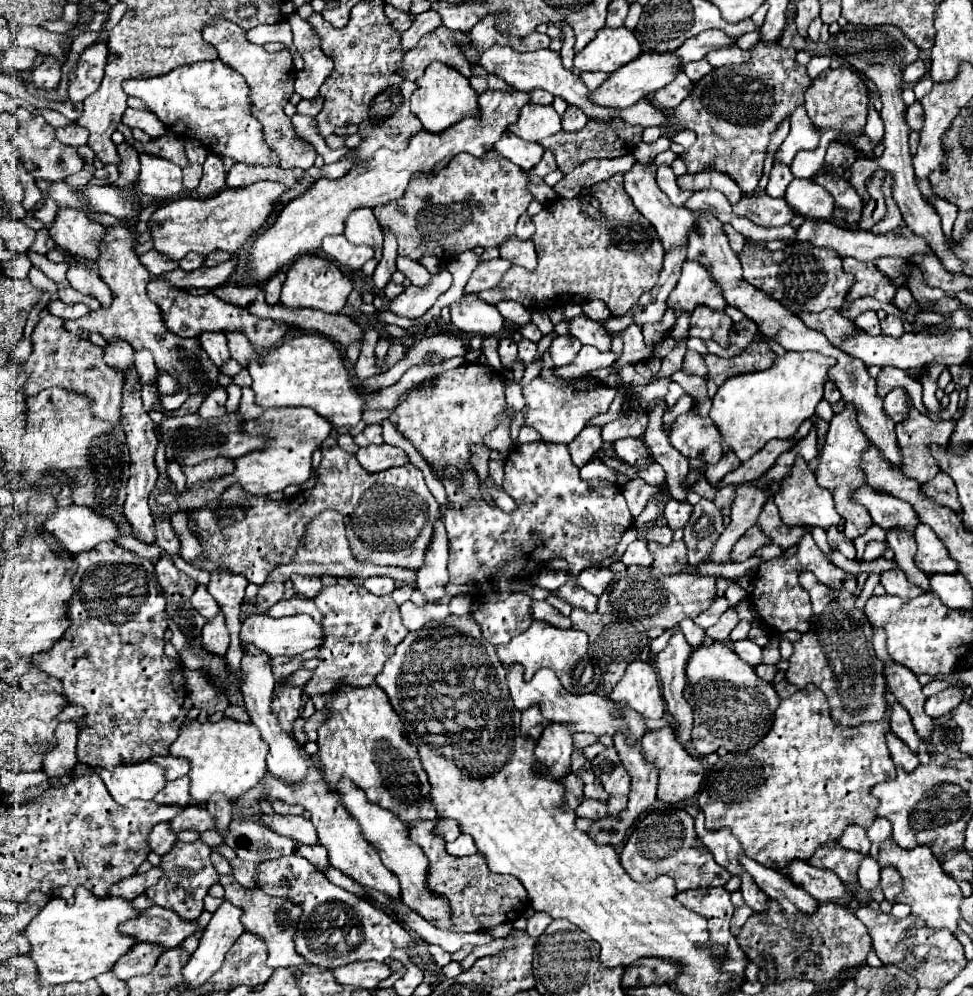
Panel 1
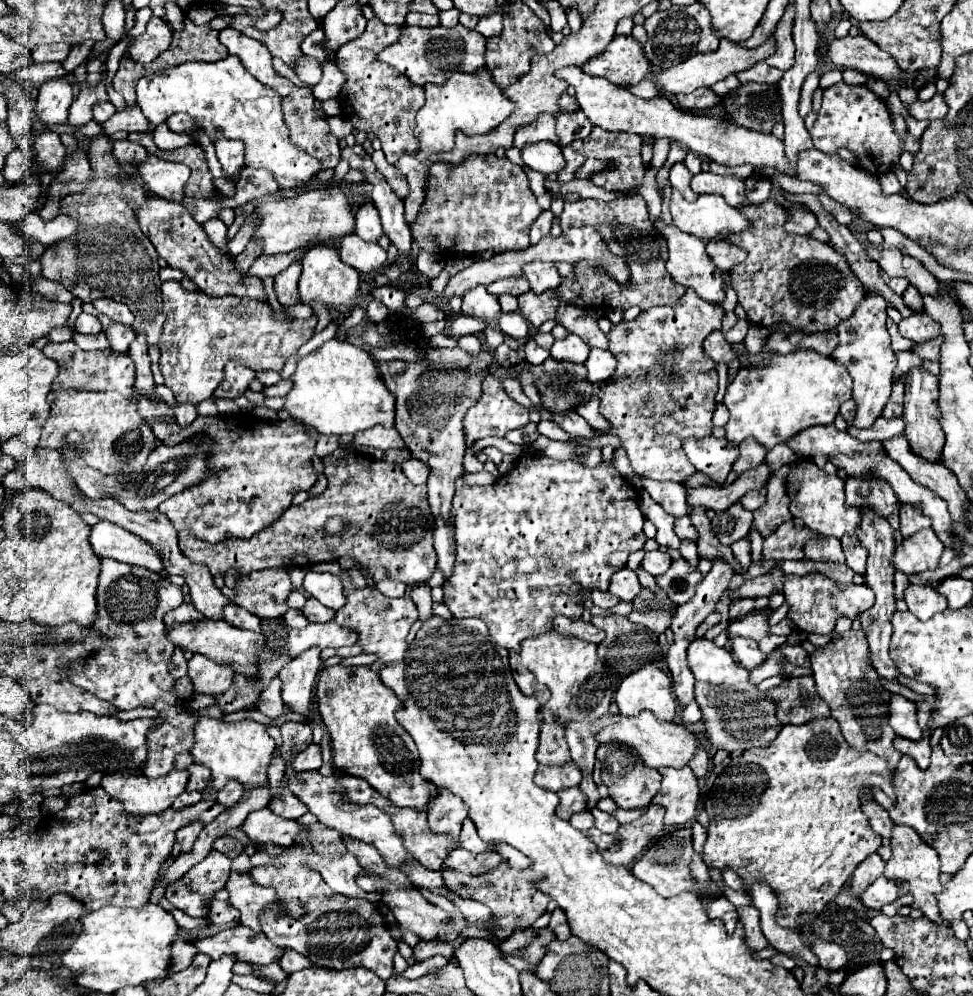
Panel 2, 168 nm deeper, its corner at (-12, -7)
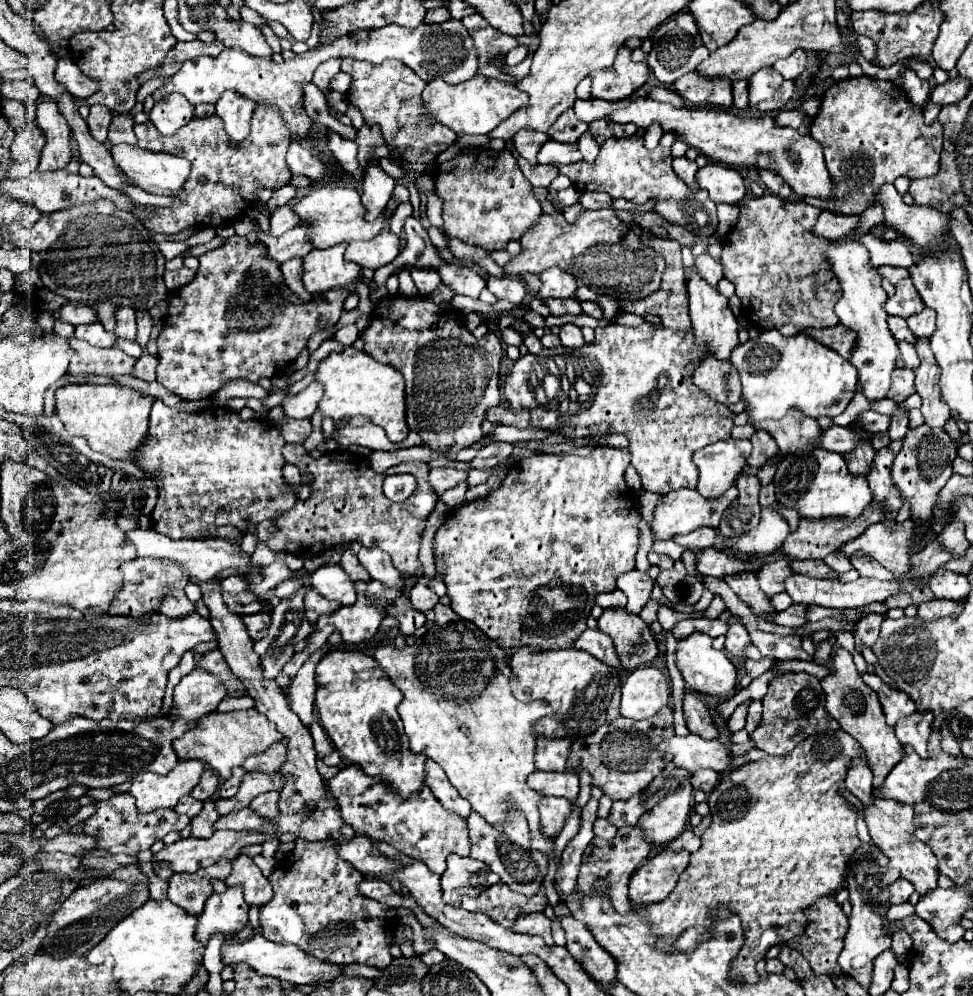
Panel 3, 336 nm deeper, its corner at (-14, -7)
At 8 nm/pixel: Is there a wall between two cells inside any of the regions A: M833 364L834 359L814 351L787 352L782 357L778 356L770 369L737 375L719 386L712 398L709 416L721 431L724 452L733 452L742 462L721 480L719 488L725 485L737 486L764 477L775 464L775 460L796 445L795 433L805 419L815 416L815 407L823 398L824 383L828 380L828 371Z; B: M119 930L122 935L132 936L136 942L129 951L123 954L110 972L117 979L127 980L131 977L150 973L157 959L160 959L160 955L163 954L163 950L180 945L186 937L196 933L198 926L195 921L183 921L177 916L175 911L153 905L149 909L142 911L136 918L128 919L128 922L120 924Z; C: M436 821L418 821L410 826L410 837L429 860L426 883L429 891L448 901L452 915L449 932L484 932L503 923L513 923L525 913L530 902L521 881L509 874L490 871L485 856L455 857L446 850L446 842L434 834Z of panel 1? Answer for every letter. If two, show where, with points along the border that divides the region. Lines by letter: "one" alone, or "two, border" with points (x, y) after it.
A: two, border (793, 436), (773, 438), (742, 462)
B: two, border (136, 942), (151, 942), (164, 949)
C: one

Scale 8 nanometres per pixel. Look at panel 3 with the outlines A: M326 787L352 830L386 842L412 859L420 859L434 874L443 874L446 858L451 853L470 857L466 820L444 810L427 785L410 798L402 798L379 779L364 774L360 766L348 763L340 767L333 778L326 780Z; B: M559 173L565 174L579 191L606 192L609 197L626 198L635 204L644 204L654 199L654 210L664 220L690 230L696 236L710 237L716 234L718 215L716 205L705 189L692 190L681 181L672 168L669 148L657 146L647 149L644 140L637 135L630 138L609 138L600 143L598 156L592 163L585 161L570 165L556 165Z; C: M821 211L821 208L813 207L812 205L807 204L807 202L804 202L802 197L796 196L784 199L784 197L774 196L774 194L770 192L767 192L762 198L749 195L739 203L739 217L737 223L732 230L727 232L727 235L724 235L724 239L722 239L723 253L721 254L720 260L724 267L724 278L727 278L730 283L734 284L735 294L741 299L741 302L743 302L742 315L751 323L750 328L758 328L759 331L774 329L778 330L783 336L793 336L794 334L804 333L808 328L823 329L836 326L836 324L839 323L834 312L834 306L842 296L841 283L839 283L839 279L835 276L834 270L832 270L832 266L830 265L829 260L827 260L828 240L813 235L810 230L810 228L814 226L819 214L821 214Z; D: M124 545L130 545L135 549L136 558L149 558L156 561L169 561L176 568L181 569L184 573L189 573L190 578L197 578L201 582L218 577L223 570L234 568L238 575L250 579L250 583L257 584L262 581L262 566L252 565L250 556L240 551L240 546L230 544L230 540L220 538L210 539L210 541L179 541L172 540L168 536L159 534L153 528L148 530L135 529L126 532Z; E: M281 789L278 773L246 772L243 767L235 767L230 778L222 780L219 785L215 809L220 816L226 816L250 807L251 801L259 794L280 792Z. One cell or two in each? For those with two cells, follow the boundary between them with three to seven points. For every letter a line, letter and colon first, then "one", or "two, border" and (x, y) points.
A: one
B: one
C: one
D: one
E: two, border (246, 772), (232, 796), (227, 798), (217, 796)

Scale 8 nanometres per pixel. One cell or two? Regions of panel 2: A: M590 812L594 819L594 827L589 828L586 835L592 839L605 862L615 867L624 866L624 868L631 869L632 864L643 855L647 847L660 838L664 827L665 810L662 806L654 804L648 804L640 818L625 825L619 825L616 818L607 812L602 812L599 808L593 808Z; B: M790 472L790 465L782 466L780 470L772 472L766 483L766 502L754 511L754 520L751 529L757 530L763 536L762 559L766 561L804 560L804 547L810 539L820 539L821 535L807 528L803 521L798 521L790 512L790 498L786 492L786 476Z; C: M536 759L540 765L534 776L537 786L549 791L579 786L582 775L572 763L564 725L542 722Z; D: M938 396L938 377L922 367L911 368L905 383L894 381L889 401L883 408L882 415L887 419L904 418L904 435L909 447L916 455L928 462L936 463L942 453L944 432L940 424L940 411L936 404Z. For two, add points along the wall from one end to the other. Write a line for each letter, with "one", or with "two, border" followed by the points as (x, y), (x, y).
A: two, border (619, 825), (611, 833), (593, 827)
B: two, border (793, 518), (781, 523), (764, 539)
C: two, border (571, 763), (555, 765), (540, 766)
D: two, border (904, 383), (903, 400), (902, 416)

